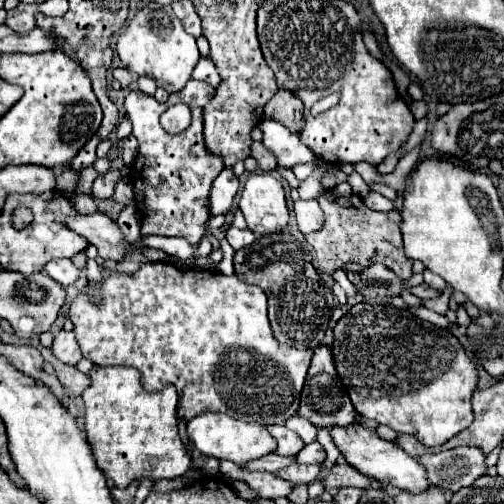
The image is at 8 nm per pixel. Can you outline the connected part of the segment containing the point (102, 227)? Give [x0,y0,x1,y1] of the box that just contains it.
[67,213,147,261]

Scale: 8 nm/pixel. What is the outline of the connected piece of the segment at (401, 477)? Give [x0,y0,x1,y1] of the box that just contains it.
[331,423,431,493]

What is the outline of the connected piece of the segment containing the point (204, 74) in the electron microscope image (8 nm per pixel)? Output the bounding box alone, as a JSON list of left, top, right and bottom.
[193,57,221,87]

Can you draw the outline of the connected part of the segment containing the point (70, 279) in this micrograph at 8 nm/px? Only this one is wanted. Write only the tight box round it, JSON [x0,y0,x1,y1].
[43,259,81,287]

